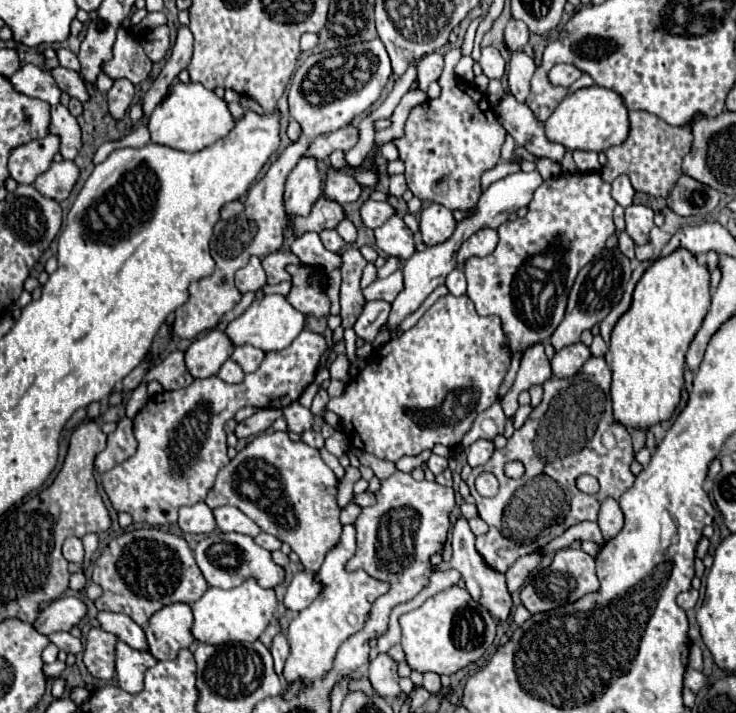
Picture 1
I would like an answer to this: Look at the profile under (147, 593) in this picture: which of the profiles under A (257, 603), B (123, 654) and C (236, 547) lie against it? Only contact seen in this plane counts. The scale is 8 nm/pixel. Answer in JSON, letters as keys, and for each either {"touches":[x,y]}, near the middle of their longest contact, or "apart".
{"A":{"touches":[199,597]},"B":"apart","C":{"touches":[202,574]}}

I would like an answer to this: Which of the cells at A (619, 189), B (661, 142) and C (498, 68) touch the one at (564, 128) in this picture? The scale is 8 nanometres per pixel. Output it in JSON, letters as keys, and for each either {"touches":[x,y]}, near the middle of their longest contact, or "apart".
{"A":"apart","B":{"touches":[625,137]},"C":"apart"}

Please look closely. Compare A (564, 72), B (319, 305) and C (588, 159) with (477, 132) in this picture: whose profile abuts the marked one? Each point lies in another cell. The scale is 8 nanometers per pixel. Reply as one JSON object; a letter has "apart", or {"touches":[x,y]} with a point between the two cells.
{"A":"apart","B":"apart","C":"apart"}

